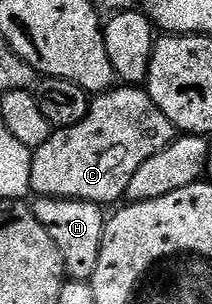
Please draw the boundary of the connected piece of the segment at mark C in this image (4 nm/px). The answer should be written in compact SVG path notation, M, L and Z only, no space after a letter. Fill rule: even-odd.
M117 85L96 96L90 102L89 112L87 117L83 117L83 121L79 121L70 127L54 130L52 137L48 141L35 148L33 160L31 161L31 181L29 186L32 194L42 199L78 199L79 201L91 201L92 203L108 205L108 203L115 202L117 198L120 200L124 196L125 190L131 185L131 177L135 177L135 172L139 169L139 165L143 165L143 161L155 157L155 153L159 153L168 143L172 143L174 138L175 128L173 122L159 109L159 105L155 105L155 101L151 101L148 90L137 85Z

